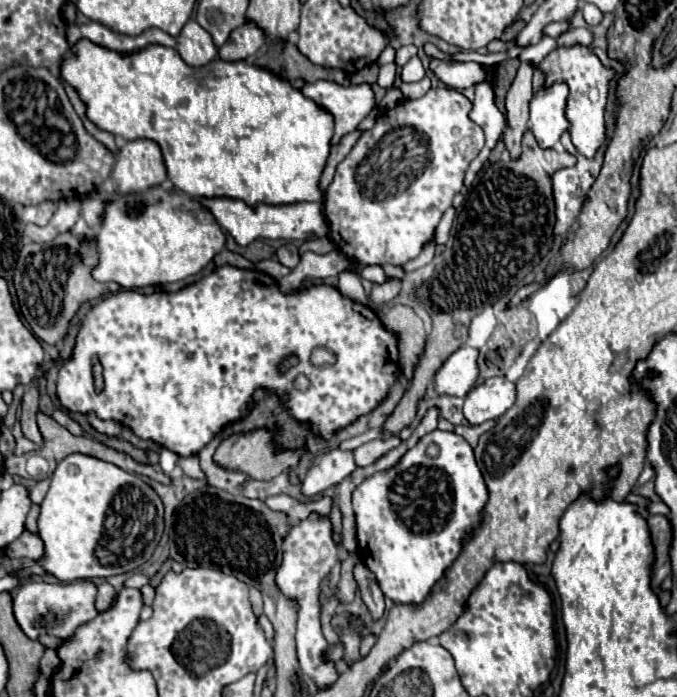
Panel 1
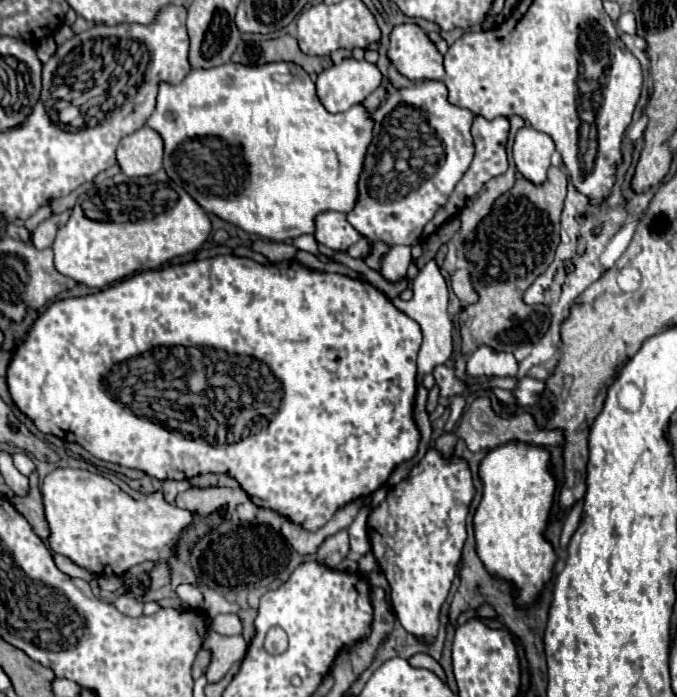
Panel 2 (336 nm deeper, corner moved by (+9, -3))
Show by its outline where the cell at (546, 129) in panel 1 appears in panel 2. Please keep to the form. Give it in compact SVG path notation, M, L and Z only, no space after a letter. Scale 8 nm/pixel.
M524 125L514 139L514 163L516 169L532 183L544 183L546 171L550 167L550 157L554 153L552 137Z

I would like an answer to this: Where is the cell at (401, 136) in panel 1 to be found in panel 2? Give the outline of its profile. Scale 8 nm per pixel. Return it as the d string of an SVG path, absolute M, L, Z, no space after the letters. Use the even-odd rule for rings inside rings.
M422 81L392 91L372 113L372 121L372 141L358 181L358 199L346 219L372 243L412 245L472 163L474 143L470 125L474 113L452 105L442 81ZM382 157L396 161L382 161Z

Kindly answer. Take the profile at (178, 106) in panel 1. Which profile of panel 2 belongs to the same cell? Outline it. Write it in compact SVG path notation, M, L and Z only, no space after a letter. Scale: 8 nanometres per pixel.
M284 61L268 63L268 65L260 65L260 67L246 67L246 65L232 63L232 79L228 75L228 69L222 65L222 67L212 67L212 69L192 69L180 85L160 83L156 109L150 115L150 119L146 121L146 125L150 129L154 129L164 141L164 171L170 175L170 179L174 179L174 183L178 183L182 189L186 189L190 193L190 197L206 213L214 213L220 219L244 229L246 233L254 233L254 235L260 235L270 241L288 241L288 239L296 239L304 233L312 233L314 217L318 213L322 213L322 211L348 213L354 207L356 183L358 183L358 177L362 171L366 147L372 137L372 119L370 119L370 113L362 105L354 105L348 111L336 113L336 115L328 113L324 109L324 105L318 101L314 83L308 77L308 73L302 67L298 67L294 63L284 63Z

